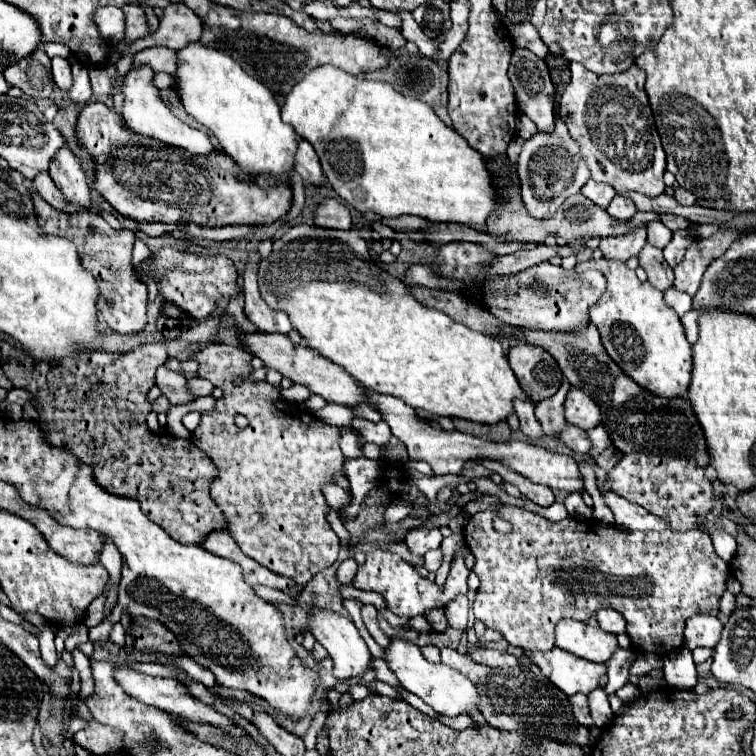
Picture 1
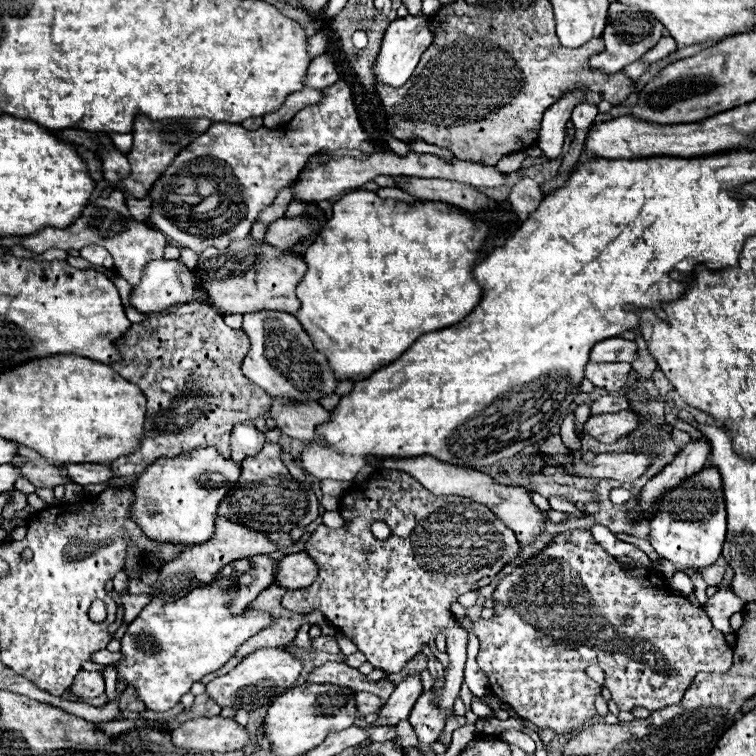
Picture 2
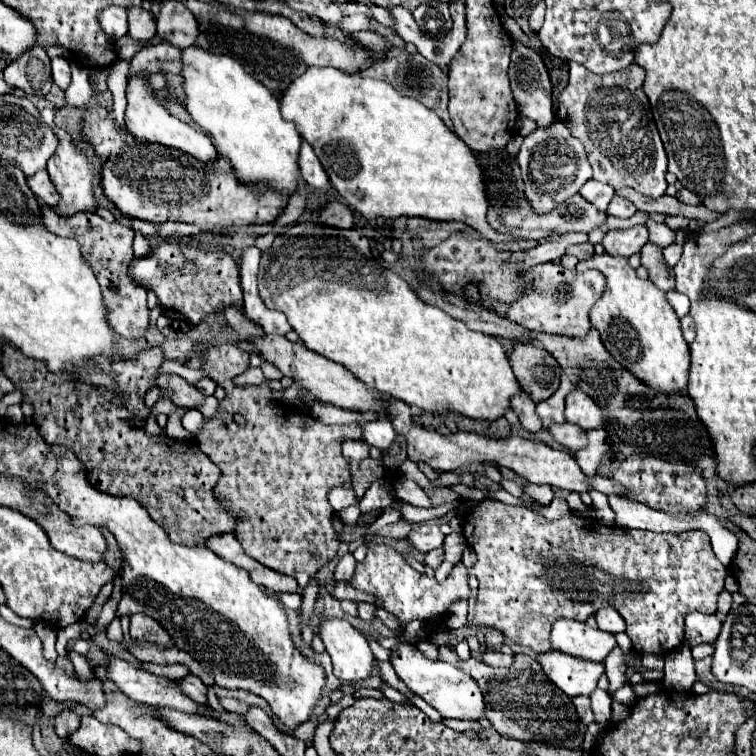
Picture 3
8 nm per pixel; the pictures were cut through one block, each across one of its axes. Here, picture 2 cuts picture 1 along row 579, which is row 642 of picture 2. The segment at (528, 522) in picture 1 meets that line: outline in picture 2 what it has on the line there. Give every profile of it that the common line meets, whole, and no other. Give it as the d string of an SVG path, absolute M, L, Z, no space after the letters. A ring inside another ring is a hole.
M572 530L572 532L556 534L554 540L538 556L530 558L528 562L524 562L520 566L514 566L512 572L506 574L498 582L498 586L496 586L496 590L492 594L492 600L494 600L494 616L490 620L479 619L476 622L471 622L468 629L467 621L457 616L455 616L455 619L467 632L476 634L478 640L480 640L478 666L488 676L492 694L496 694L500 698L500 702L512 706L522 718L528 718L538 728L552 728L556 734L576 732L576 728L588 726L590 720L596 714L594 698L600 694L600 688L596 688L596 682L586 674L586 668L590 664L598 664L604 670L604 674L606 674L604 688L608 688L612 692L612 700L616 702L616 706L620 710L632 710L634 706L644 706L650 712L660 710L664 706L678 704L698 672L718 672L718 674L722 674L722 672L728 672L730 666L732 666L732 648L730 648L730 644L726 642L724 634L712 626L710 618L706 616L706 612L700 606L690 604L690 600L686 596L672 594L672 590L668 588L666 580L652 568L634 568L632 570L622 568L618 564L618 560L614 556L610 556L592 538L592 534L588 530Z

